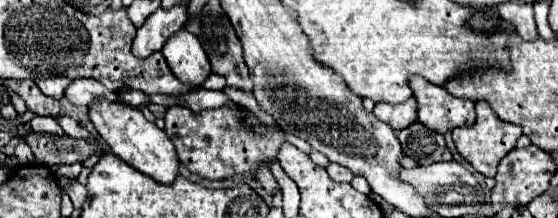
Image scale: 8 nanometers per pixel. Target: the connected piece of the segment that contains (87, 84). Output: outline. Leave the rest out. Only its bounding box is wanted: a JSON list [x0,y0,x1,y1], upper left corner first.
[64,78,118,106]

